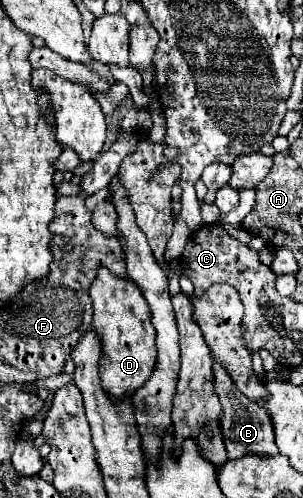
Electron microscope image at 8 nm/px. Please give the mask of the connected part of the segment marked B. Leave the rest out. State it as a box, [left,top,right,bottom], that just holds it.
[214,362,278,458]

